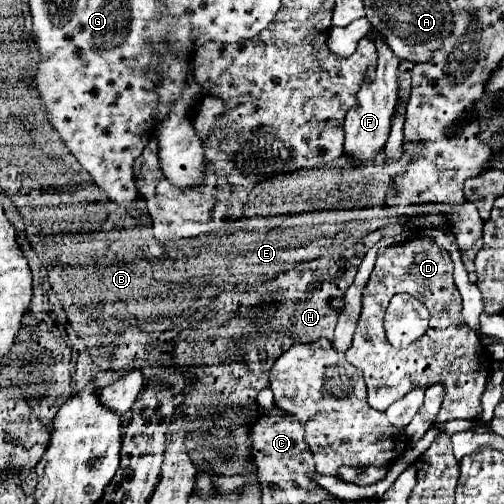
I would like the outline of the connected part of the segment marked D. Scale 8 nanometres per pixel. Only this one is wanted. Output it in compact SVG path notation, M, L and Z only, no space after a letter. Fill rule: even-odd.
M410 238L400 244L392 244L378 250L376 266L372 270L370 282L364 288L362 314L354 332L350 348L344 352L346 360L364 372L368 404L381 412L396 400L406 396L416 386L430 386L436 382L450 380L456 376L456 382L450 388L456 392L458 406L470 406L468 410L460 408L460 418L476 418L480 414L480 396L486 388L490 374L490 354L482 346L476 332L472 332L462 318L462 296L452 278L454 262L450 254L440 248L432 238ZM398 292L412 294L430 310L430 328L424 336L414 340L408 348L392 348L386 344L386 334L382 328L382 316L390 298ZM458 376L462 380L458 380ZM472 398L474 402L468 402Z

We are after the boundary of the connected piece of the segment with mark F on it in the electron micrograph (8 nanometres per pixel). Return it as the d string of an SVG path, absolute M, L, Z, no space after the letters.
M376 36L374 38L376 50L378 50L378 62L376 62L376 76L374 80L366 78L360 86L360 90L356 92L356 106L348 110L346 114L346 122L344 122L344 132L346 132L346 140L344 140L344 152L354 156L354 162L364 162L364 160L372 160L372 156L386 144L388 134L390 134L390 124L392 124L392 116L396 110L396 102L398 102L398 56L388 48L388 44L384 42L384 38Z

